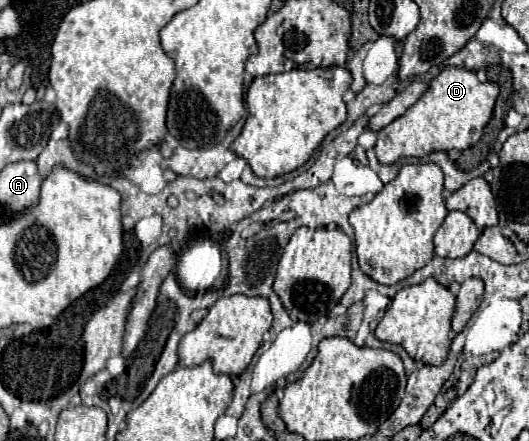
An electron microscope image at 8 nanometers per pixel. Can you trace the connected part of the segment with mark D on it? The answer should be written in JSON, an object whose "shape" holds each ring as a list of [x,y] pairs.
{"shape":[[[446,66],[432,82],[428,92],[408,108],[408,112],[396,118],[392,124],[378,132],[378,142],[374,146],[380,164],[394,164],[402,158],[424,158],[432,152],[450,152],[450,150],[468,150],[488,124],[494,102],[498,96],[498,86],[492,82],[480,82],[474,72],[464,68]]]}

